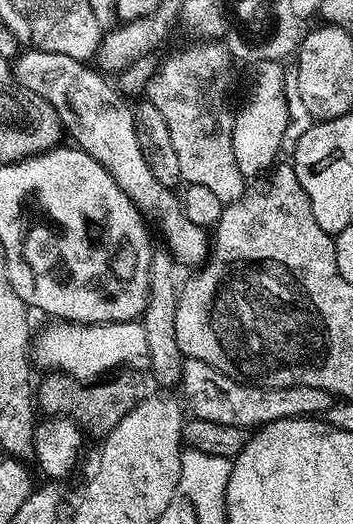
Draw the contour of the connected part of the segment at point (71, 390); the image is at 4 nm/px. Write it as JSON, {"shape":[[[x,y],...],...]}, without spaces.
{"shape":[[[124,368],[113,373],[107,380],[96,380],[91,384],[59,372],[48,372],[43,377],[34,390],[34,402],[39,413],[48,418],[69,418],[85,435],[93,434],[97,440],[107,436],[122,420],[122,416],[129,414],[150,394],[149,375],[140,368]]]}

